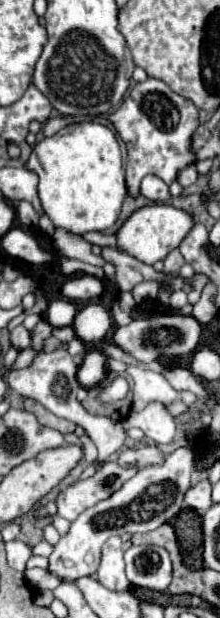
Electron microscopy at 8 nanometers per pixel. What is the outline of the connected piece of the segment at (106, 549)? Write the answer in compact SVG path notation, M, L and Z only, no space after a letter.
M111 536L103 546L101 566L97 570L99 582L115 592L127 592L133 584L125 576L125 562L123 562L123 550L121 550L121 538Z

